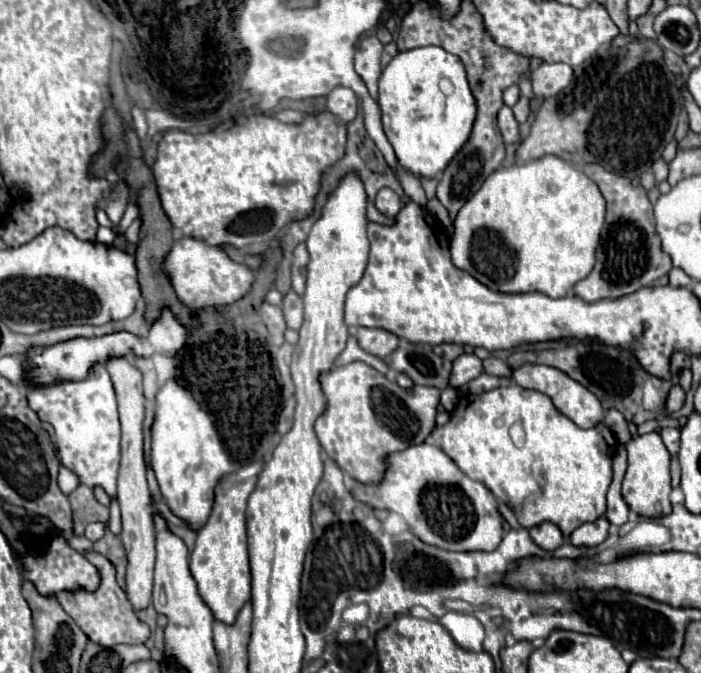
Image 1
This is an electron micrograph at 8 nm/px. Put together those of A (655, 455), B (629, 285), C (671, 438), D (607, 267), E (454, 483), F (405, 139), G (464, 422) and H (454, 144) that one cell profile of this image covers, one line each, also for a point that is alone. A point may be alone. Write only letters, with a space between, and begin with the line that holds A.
A
B D
C
E
F H
G

